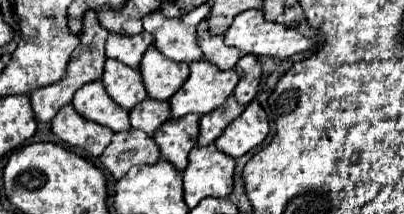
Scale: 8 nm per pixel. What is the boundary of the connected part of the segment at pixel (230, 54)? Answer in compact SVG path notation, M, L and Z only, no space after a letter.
M201 22L197 28L197 44L203 52L203 58L209 60L211 64L215 64L219 70L231 70L237 60L243 56L241 50L233 48L233 46L225 46L223 44L223 36L211 36L207 32L207 24Z

